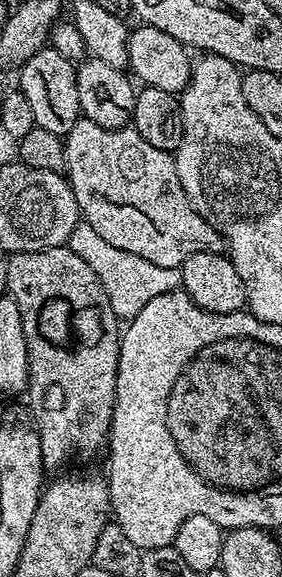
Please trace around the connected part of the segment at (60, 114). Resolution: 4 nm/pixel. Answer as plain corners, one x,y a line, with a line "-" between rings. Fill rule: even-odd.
46,45
19,68
19,74
19,89
23,97
27,97
27,105
31,105
34,124
47,129
47,133
64,137
82,118
75,64
67,61
67,57
62,57
55,48

